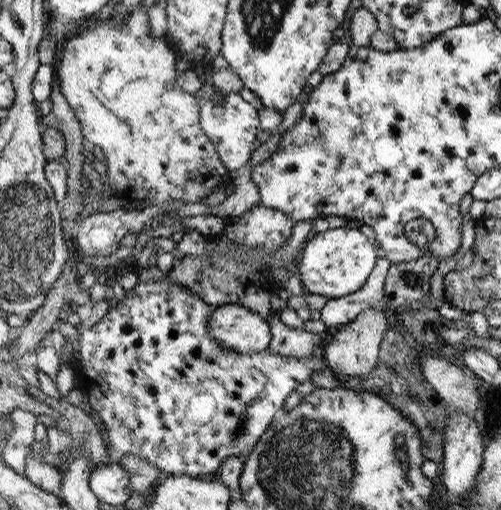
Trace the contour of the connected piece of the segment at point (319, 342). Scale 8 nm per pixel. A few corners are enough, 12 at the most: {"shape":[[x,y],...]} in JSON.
{"shape":[[269,313],[269,352],[305,359],[322,351],[332,329],[309,334]]}

